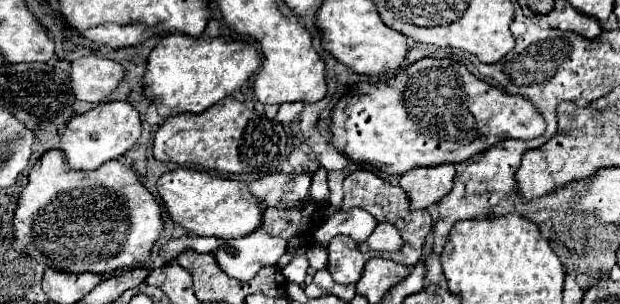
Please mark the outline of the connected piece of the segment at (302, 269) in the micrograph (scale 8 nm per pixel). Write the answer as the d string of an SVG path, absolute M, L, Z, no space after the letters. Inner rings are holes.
M292 258L292 262L282 268L282 274L288 282L296 282L302 284L306 278L306 270L308 270L308 260L306 258Z

